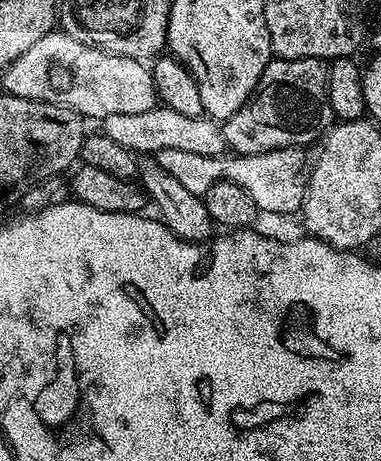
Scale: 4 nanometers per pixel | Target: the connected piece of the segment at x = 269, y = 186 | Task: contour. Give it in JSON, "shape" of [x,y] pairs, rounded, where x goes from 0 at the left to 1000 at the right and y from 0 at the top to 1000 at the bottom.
{"shape":[[[795,321],[772,323],[722,323],[696,332],[669,332],[667,336],[598,336],[585,341],[554,341],[551,336],[509,336],[509,328],[465,328],[457,323],[428,323],[404,338],[409,351],[488,414],[501,419],[533,421],[562,406],[562,397],[591,390],[604,397],[625,397],[635,414],[667,432],[675,456],[693,462],[766,462],[790,451],[798,440],[798,421],[803,416],[803,358],[798,367]]]}

